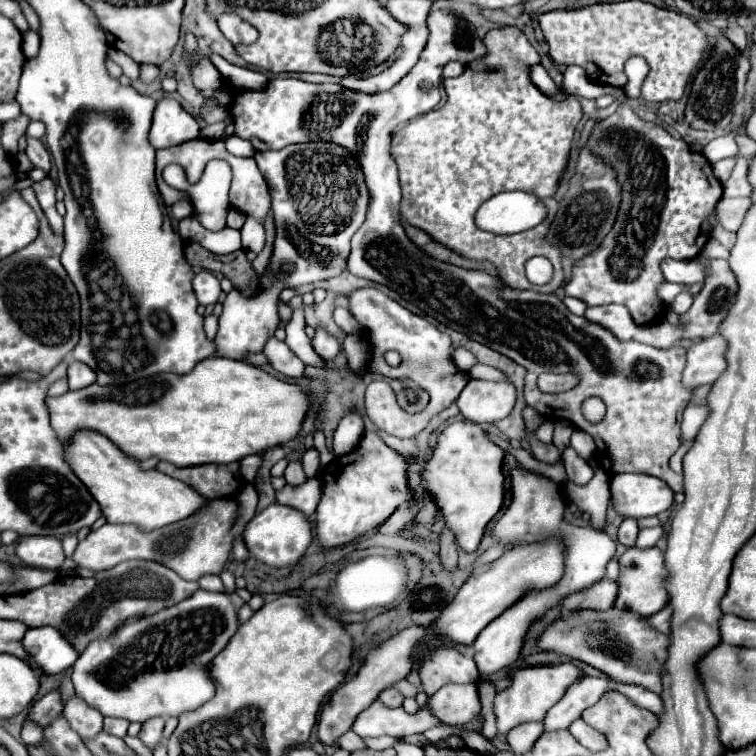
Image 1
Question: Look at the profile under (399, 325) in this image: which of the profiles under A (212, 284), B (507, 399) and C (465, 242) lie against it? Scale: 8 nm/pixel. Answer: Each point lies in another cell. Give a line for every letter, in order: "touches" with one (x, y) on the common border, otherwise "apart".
A: apart
B: touches (462, 390)
C: apart

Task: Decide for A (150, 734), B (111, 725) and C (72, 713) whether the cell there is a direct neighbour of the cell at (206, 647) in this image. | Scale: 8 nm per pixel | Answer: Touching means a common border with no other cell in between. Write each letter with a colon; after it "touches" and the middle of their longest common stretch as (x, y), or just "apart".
A: touches (155, 717)
B: touches (118, 718)
C: touches (89, 704)

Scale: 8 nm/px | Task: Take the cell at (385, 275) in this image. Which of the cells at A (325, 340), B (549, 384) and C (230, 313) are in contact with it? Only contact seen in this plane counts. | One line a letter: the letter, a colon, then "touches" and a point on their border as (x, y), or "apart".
A: apart
B: touches (558, 373)
C: touches (358, 166)

